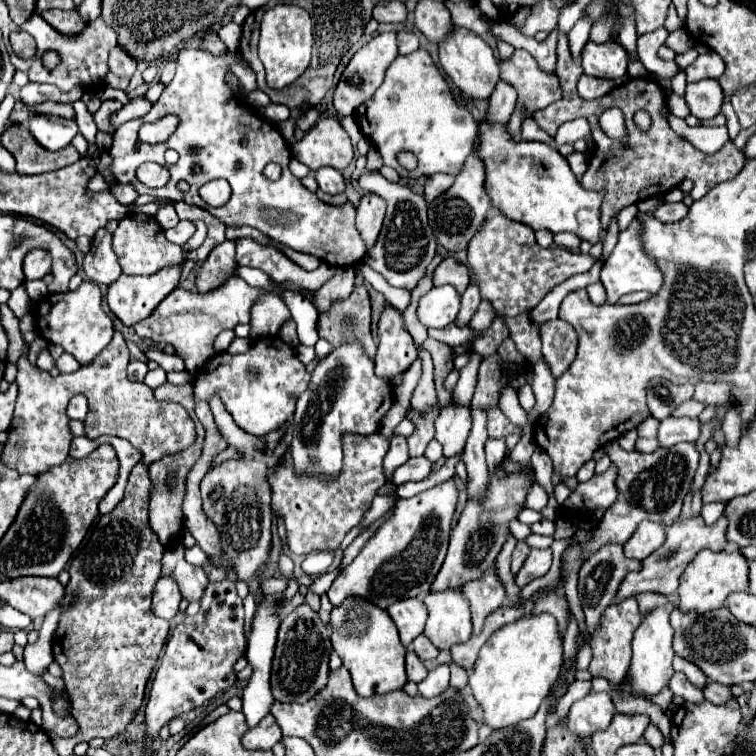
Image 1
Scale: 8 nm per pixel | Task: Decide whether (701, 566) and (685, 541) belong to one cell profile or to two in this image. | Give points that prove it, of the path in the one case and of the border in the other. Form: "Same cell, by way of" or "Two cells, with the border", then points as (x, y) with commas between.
Two cells, with the border (676, 596), (679, 578), (699, 552), (702, 552), (704, 549), (724, 551)

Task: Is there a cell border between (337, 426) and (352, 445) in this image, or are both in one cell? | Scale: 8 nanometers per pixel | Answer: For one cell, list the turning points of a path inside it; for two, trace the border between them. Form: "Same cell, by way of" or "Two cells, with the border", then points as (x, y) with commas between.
Two cells, with the border (333, 480), (340, 476), (342, 472), (342, 463), (344, 458), (342, 449), (342, 437), (344, 435), (374, 435), (375, 432), (379, 431)

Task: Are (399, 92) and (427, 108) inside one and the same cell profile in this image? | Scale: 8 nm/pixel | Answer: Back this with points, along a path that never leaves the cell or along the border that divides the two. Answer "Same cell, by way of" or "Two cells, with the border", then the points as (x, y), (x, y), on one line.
Same cell, by way of (413, 99)

